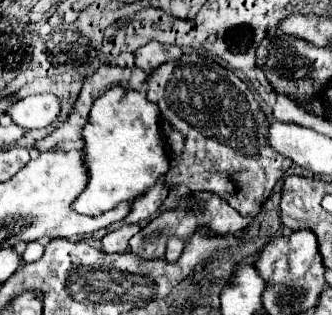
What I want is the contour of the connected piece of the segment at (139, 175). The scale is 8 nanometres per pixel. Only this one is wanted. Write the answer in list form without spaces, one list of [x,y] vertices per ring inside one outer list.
[[[112,87],[92,103],[86,127],[82,129],[88,183],[86,191],[74,199],[74,211],[96,217],[118,203],[132,203],[156,185],[162,173],[168,171],[168,147],[158,121],[158,105],[146,99],[146,91]]]

